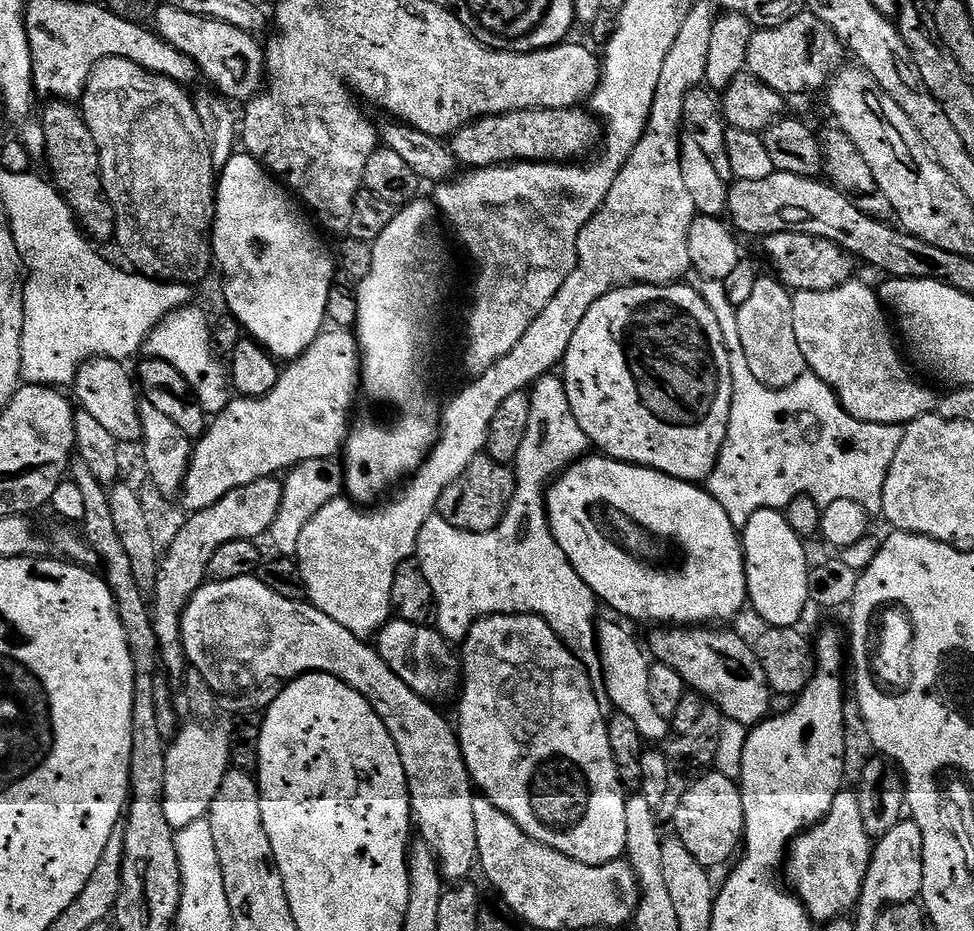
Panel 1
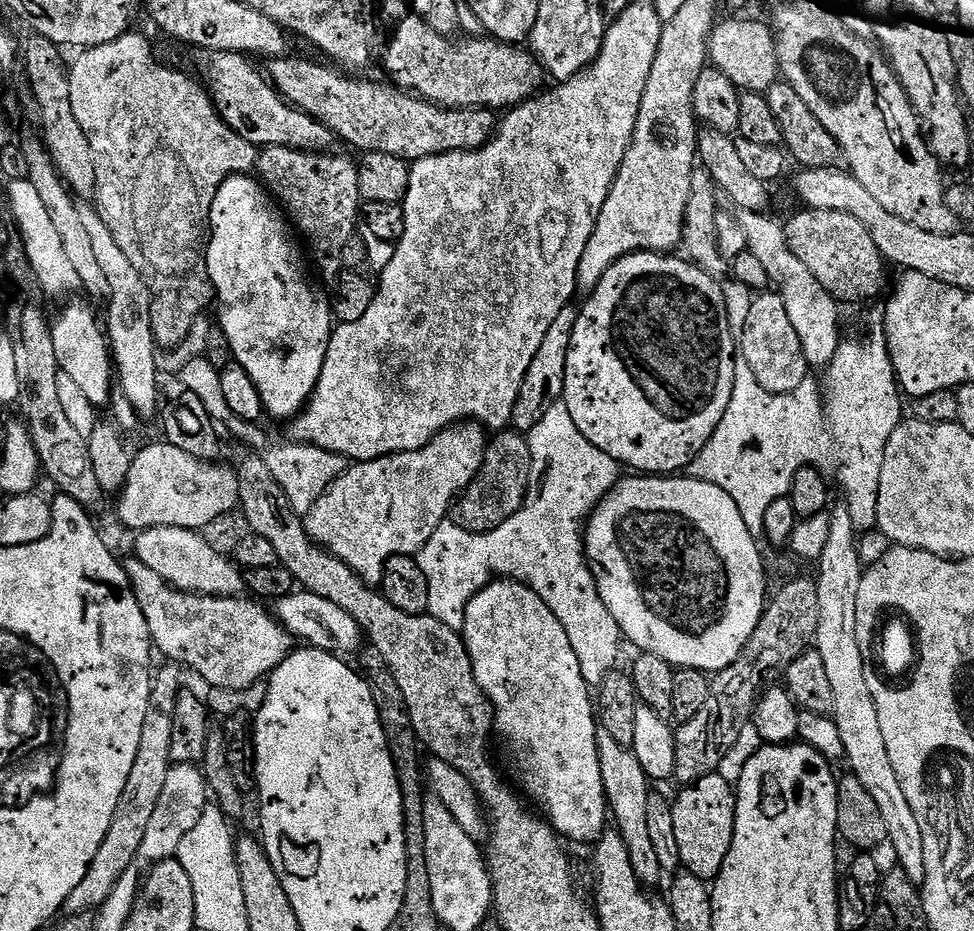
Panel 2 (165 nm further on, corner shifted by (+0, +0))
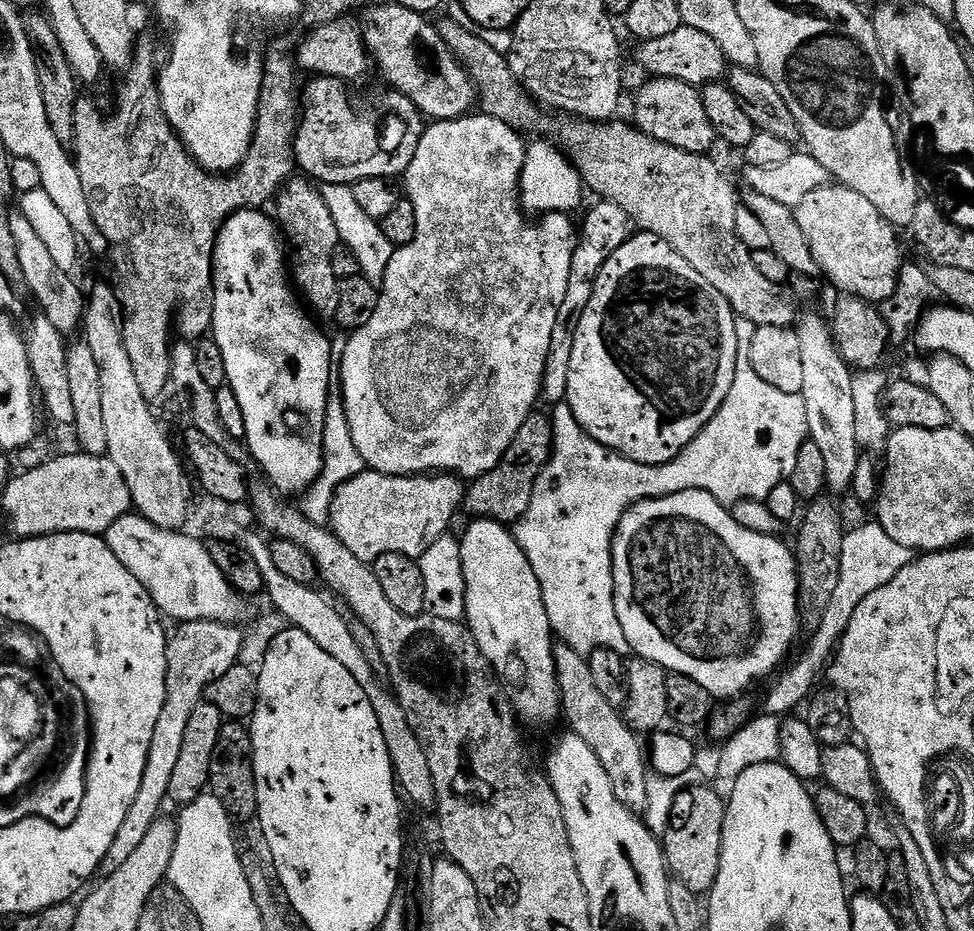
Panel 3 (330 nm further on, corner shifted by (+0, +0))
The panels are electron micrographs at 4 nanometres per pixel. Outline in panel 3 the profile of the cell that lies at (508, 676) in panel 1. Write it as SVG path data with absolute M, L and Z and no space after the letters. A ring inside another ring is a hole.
M477 519L471 523L464 536L459 537L466 627L472 631L474 642L478 642L486 662L504 687L506 698L511 702L517 717L525 725L528 723L536 728L544 728L556 719L561 719L562 709L554 666L554 633L546 614L546 606L542 602L542 586L538 586L538 574L534 574L530 558L526 558L522 546L518 546L515 535L505 525L493 520Z

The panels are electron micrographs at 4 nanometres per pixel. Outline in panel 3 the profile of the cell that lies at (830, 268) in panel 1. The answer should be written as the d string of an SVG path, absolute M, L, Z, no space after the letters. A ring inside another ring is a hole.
M829 182L826 186L806 194L806 199L794 209L798 218L798 226L802 226L802 234L806 234L806 242L810 244L810 254L814 254L814 262L818 262L820 276L828 279L827 283L839 292L848 296L856 296L859 300L867 300L873 306L879 306L895 292L899 282L902 258L900 258L900 240L897 229L886 223L882 214L874 210L874 206L862 194L844 187L842 184Z

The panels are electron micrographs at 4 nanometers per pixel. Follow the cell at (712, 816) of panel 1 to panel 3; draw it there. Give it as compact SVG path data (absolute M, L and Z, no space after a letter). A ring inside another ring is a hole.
M689 786L680 791L678 798L674 798L668 829L662 837L662 847L669 873L678 882L682 882L686 890L694 890L697 894L712 891L722 862L725 807L725 797L720 797L712 788Z

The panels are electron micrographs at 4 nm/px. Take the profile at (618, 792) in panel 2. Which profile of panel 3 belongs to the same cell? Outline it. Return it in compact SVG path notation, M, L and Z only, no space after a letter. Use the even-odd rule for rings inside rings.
M563 642L555 645L554 666L560 691L560 707L563 719L568 719L567 727L594 754L598 754L598 762L602 762L602 770L610 774L610 786L614 786L614 794L618 794L618 802L631 812L643 813L646 806L646 782L650 775L646 763L646 748L640 745L641 737L633 732L625 722L623 715L602 698L602 690L594 686L594 677L590 674L587 659L578 655L570 646Z

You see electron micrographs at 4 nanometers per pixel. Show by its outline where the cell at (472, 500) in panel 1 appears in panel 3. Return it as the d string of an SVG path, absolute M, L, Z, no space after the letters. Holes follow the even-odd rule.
M540 410L533 411L532 415L526 418L526 422L522 422L522 430L514 434L514 442L510 450L506 450L502 462L498 462L494 470L482 474L467 485L463 511L468 511L469 517L477 520L493 520L505 526L515 525L516 521L526 514L536 480L551 456L552 421L545 413L543 416Z

